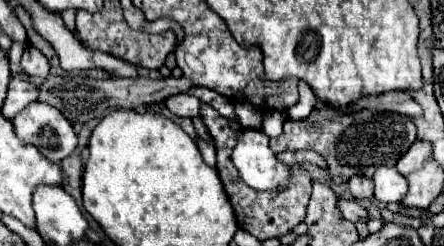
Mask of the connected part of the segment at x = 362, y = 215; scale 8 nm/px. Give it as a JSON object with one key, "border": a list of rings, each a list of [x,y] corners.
{"border":[[[340,199],[338,207],[340,207],[340,213],[342,213],[342,217],[346,221],[352,221],[352,223],[368,221],[368,211],[358,201],[344,201],[344,199]]]}

